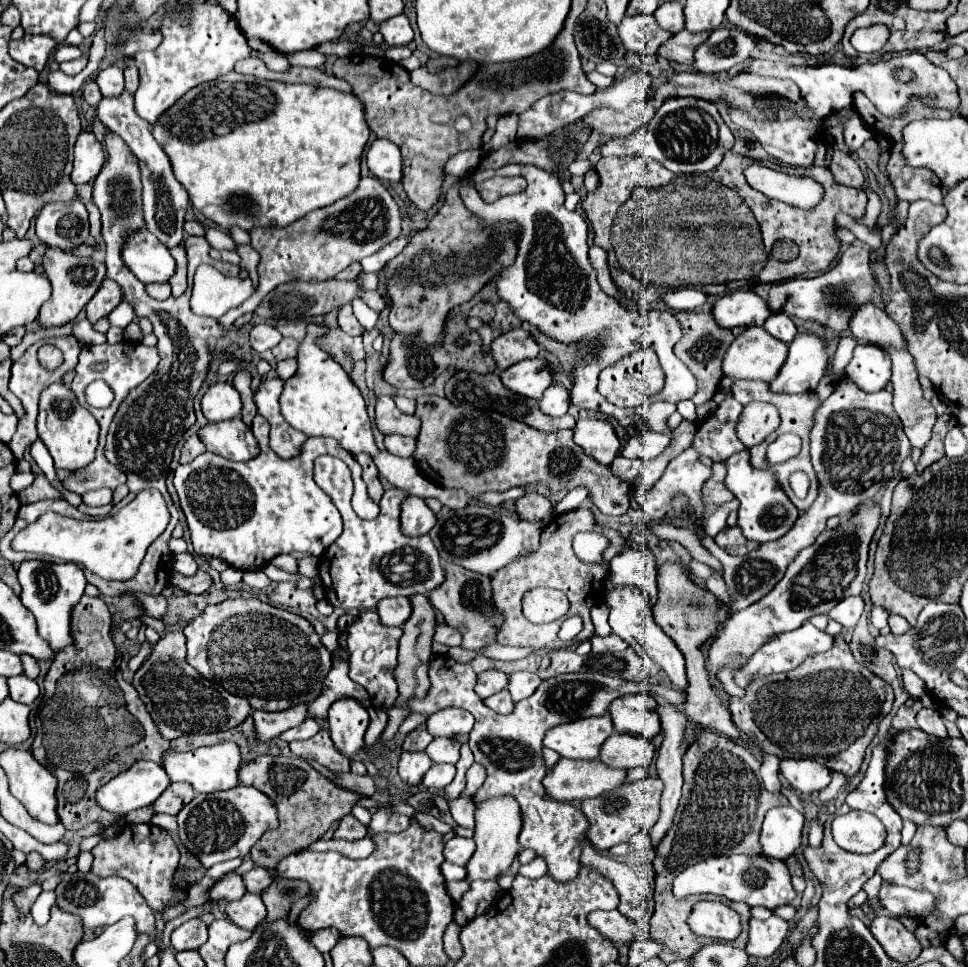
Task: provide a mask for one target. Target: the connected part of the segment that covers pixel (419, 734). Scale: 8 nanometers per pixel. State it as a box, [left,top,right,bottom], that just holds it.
[403,726,433,750]

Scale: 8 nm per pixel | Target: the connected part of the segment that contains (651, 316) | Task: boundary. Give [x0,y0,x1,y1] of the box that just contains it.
[461,164,697,426]

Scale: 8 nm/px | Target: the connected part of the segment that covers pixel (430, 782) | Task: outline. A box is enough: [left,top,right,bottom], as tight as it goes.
[423,764,455,790]

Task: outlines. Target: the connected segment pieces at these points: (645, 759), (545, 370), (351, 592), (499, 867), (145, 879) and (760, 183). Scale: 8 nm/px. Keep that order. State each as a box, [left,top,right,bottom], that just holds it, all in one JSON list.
[[599,732,655,768],[501,358,553,400],[315,456,445,610],[467,798,521,880],[93,824,185,910],[745,164,823,208]]

